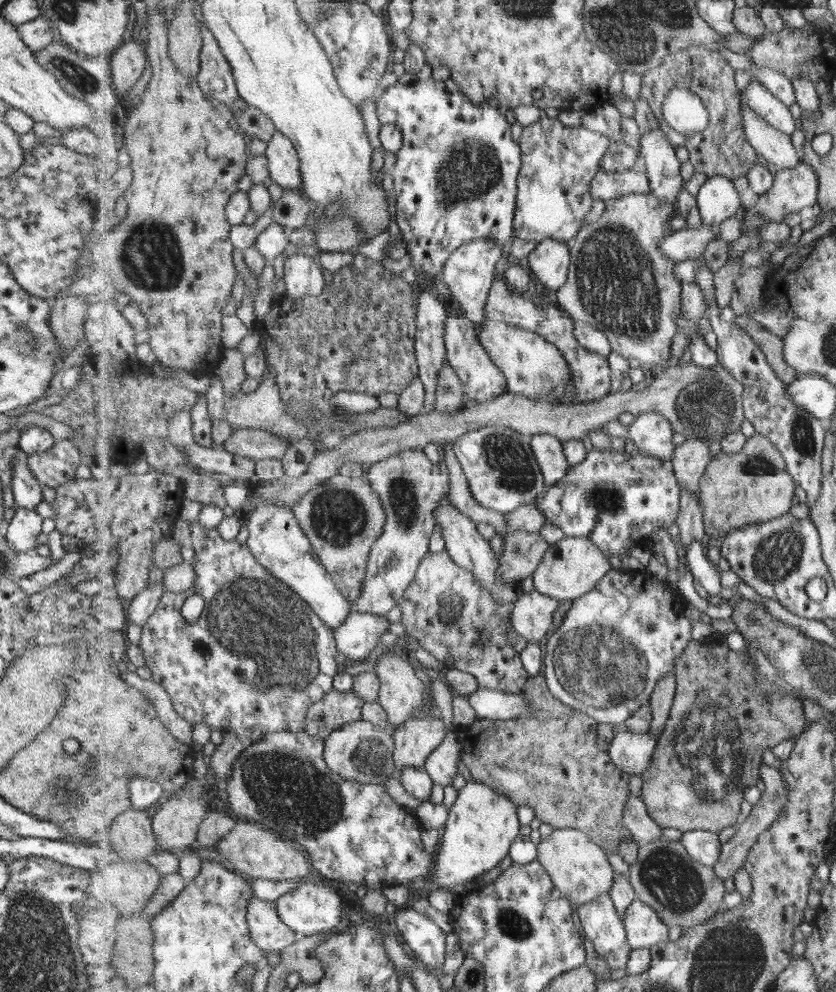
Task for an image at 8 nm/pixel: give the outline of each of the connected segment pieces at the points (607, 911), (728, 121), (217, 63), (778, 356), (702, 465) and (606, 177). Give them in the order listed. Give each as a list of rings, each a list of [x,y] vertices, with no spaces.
[[[601,895],[581,905],[577,918],[599,958],[612,970],[625,969],[632,949],[624,920],[610,895]]]
[[[691,45],[679,51],[679,54],[683,54],[681,64],[683,72],[675,68],[677,70],[675,78],[679,82],[677,86],[687,86],[691,78],[692,90],[702,99],[711,116],[707,130],[691,135],[687,144],[684,144],[690,152],[692,165],[696,168],[696,172],[703,172],[709,177],[728,176],[735,181],[747,176],[748,172],[761,162],[758,152],[747,138],[741,107],[742,96],[735,84],[735,68],[727,62],[719,50],[704,45]]]
[[[205,25],[201,29],[203,48],[201,51],[201,71],[197,76],[203,93],[229,106],[239,97],[237,82],[232,66],[225,58],[220,44]]]
[[[748,314],[736,316],[735,322],[739,323],[744,331],[755,340],[765,353],[768,363],[783,382],[789,385],[798,377],[798,370],[793,370],[792,366],[785,360],[784,339],[782,337],[770,331]]]
[[[686,440],[675,450],[673,465],[680,486],[700,495],[700,481],[711,463],[711,448],[704,441]]]
[[[627,169],[624,171],[601,170],[590,182],[593,200],[605,200],[630,195],[631,193],[651,194],[651,185],[646,173]]]

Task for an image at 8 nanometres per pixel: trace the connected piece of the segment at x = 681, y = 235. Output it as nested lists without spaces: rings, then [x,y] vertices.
[[[711,225],[687,226],[667,236],[660,244],[660,249],[675,262],[697,260],[702,257],[707,244],[715,238],[720,238],[719,230],[715,233]]]

